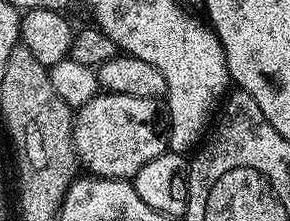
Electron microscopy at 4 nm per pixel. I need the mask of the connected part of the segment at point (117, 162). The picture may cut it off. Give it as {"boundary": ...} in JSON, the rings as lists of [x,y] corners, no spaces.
{"boundary":[[[100,92],[74,115],[75,153],[88,175],[131,180],[149,160],[168,153],[169,115],[160,99]]]}

